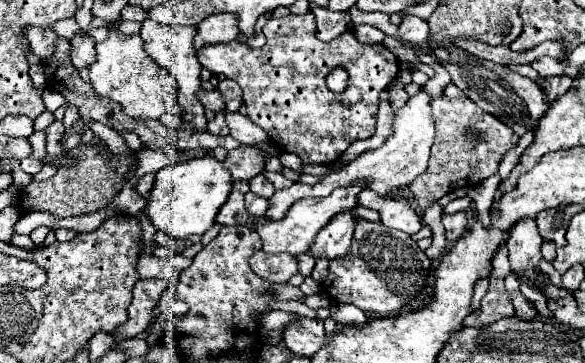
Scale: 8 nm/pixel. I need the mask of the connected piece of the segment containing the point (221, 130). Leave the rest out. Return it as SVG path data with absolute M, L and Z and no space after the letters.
M224 111L216 113L216 117L212 121L208 121L208 131L212 135L228 135L228 125L224 123Z

